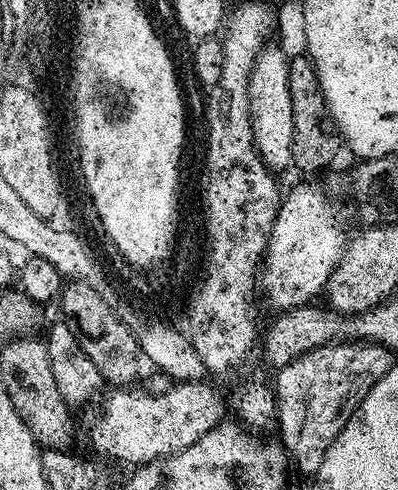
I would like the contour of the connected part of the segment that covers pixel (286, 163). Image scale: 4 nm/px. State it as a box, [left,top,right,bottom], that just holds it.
[250,45,294,172]

